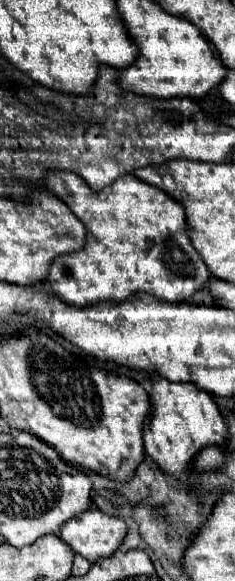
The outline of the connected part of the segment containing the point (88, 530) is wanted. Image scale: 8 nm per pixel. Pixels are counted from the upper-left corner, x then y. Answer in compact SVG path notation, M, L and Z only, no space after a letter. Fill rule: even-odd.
M87 510L83 516L69 520L61 528L61 538L89 562L109 558L121 546L127 534L127 524L119 516L101 510Z

